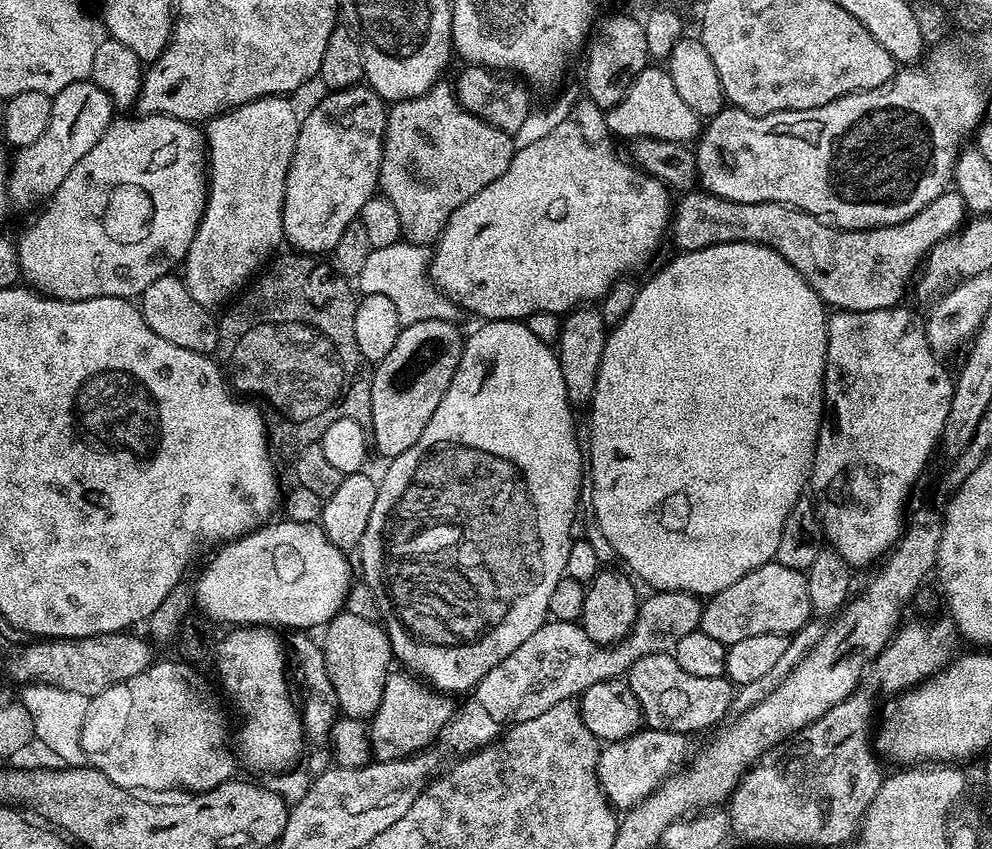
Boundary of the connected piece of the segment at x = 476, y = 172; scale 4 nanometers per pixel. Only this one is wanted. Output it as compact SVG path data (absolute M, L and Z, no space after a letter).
M438 82L426 94L422 94L413 100L395 101L395 103L387 109L388 121L384 127L384 149L382 150L378 188L383 196L393 204L394 210L398 210L398 222L402 222L403 239L412 244L425 246L435 245L436 241L440 239L440 231L446 226L450 214L454 214L454 210L458 210L458 206L462 206L462 202L470 202L470 198L474 198L474 194L478 194L478 190L490 186L490 182L494 182L494 178L502 178L502 174L506 174L506 170L510 166L513 156L516 155L518 147L517 141L512 141L515 140L513 133L498 130L494 126L482 122L482 118L470 114L456 101L455 87L453 87L451 83L444 83L445 82Z

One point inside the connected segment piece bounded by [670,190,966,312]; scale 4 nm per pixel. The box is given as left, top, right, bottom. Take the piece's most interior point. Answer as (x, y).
(852, 269)

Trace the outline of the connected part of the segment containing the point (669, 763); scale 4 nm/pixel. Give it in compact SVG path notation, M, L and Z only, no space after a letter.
M644 726L632 736L605 743L596 760L596 777L605 800L616 810L629 810L642 802L669 776L684 767L694 748L688 740L691 739L682 732Z

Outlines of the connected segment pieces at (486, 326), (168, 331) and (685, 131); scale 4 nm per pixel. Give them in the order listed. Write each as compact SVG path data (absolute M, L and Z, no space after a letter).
M490 320L479 326L481 328L472 337L469 335L465 339L458 370L454 370L454 378L450 378L450 386L446 394L442 394L442 402L438 402L434 418L426 422L422 438L418 438L418 442L414 442L406 454L391 457L389 464L392 465L385 470L384 477L379 477L370 523L358 545L360 568L364 571L362 580L373 591L373 600L412 635L418 647L424 648L421 652L416 648L405 650L407 671L441 694L471 692L487 672L498 666L502 658L506 658L506 654L518 650L518 646L522 646L522 642L526 642L526 638L530 638L530 634L534 634L534 630L541 628L549 619L550 594L566 570L566 557L570 554L574 539L572 519L576 516L576 503L580 500L580 479L586 476L582 444L580 448L576 441L576 424L572 421L574 405L568 401L557 353L549 345L538 342L538 338L530 334L527 323Z
M169 274L158 278L158 282L150 282L150 286L146 286L146 290L138 298L138 307L146 326L150 326L154 334L162 334L166 342L174 342L174 346L182 346L182 350L215 353L218 343L217 321L209 309L194 302L190 290L179 275Z
M649 66L637 74L622 102L605 111L605 120L609 132L625 140L652 137L689 143L695 141L702 131L702 117L690 110L690 106L679 97L667 69L660 66Z

